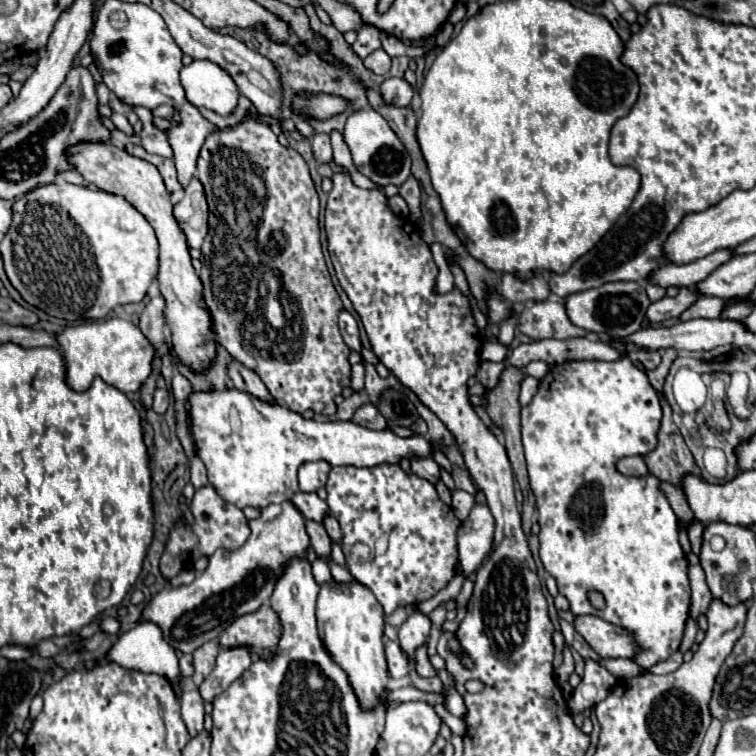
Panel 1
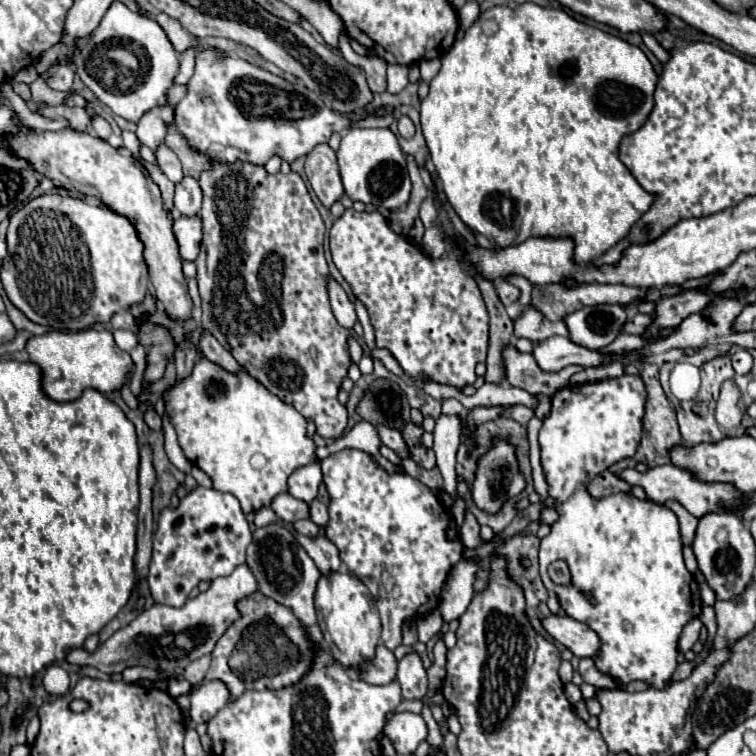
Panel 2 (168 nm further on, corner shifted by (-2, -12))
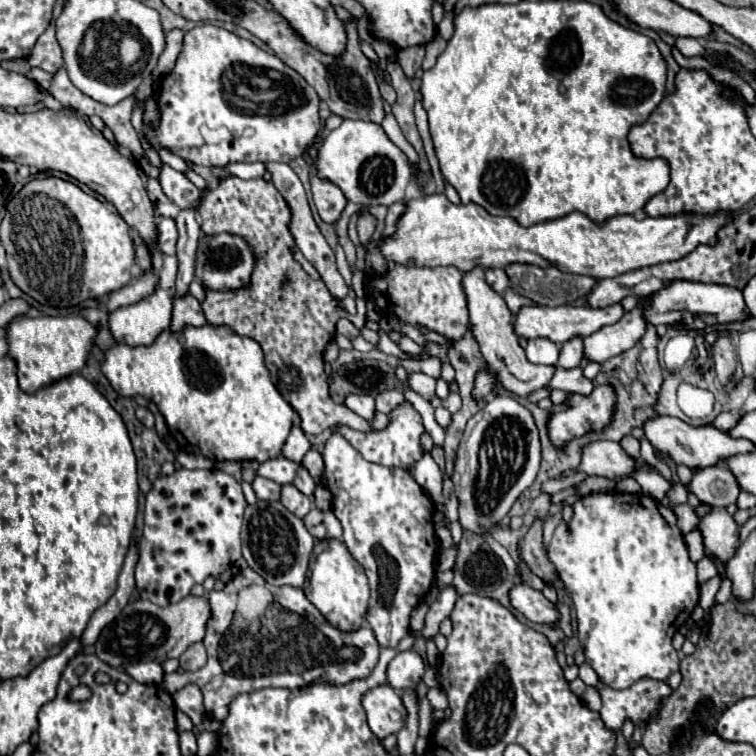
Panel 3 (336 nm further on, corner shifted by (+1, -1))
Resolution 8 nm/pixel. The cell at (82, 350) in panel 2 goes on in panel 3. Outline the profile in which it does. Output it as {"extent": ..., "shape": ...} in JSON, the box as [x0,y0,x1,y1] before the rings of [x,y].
{"extent":[7,314,95,393],"shape":[[[67,314],[63,316],[47,316],[40,317],[15,317],[9,321],[7,325],[7,343],[9,343],[9,357],[17,363],[17,379],[19,379],[19,387],[25,393],[35,393],[39,387],[45,387],[61,377],[79,373],[87,361],[87,355],[91,351],[93,345],[93,337],[95,337],[95,327],[91,323],[87,323],[83,317],[77,314]]]}

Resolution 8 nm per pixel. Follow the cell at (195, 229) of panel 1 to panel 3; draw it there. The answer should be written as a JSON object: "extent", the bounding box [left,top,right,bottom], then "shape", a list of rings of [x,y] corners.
{"extent":[155,219,177,253],"shape":[[[161,219],[157,223],[157,239],[155,239],[155,249],[159,253],[175,253],[175,243],[177,243],[177,227],[173,219]]]}

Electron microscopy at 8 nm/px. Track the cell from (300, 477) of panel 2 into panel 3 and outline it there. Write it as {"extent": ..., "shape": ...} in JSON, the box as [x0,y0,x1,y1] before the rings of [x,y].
{"extent":[257,457,299,485],"shape":[[[277,457],[277,459],[261,463],[259,469],[257,469],[257,475],[267,477],[267,479],[279,483],[279,485],[285,485],[285,483],[293,483],[297,467],[299,467],[299,463],[293,463],[289,459]]]}

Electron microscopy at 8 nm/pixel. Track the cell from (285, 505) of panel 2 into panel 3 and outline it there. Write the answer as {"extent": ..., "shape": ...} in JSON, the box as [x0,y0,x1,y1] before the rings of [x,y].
{"extent":[251,477,279,501],"shape":[[[255,477],[253,483],[251,483],[257,499],[265,499],[265,501],[277,501],[279,499],[279,485],[271,479],[265,479],[265,477]]]}

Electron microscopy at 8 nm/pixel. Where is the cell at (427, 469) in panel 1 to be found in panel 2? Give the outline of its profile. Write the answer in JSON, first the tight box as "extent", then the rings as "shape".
{"extent":[376,426,412,458],"shape":[[[376,426],[376,430],[378,430],[380,440],[382,440],[384,446],[392,448],[394,452],[398,452],[400,458],[412,458],[412,452],[410,452],[408,444],[406,444],[404,436],[402,436],[398,430],[394,430],[394,428],[386,428],[386,426]]]}

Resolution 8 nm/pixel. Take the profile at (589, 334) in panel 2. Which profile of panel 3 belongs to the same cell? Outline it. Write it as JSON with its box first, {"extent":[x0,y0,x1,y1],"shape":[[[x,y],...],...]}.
{"extent":[557,337,583,369],"shape":[[[579,337],[567,341],[561,349],[559,349],[559,361],[557,367],[561,369],[577,369],[579,363],[583,359],[583,343]]]}

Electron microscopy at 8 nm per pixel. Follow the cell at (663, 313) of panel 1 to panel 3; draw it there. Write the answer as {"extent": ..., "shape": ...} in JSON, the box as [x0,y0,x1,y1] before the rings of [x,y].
{"extent":[513,305,623,345],"shape":[[[533,305],[533,307],[523,307],[519,313],[513,317],[513,329],[517,337],[523,339],[537,339],[537,337],[547,337],[549,341],[555,341],[555,345],[563,345],[571,341],[571,337],[587,337],[595,331],[599,331],[605,325],[613,325],[621,319],[623,307],[621,305],[609,305],[603,309],[591,309],[591,307],[573,307],[573,305],[559,305],[559,307],[547,307],[547,305]]]}

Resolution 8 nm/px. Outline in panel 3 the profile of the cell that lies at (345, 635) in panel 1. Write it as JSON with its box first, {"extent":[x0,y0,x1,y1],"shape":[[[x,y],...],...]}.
{"extent":[303,539,369,631],"shape":[[[337,539],[315,541],[311,555],[311,575],[303,586],[307,599],[323,613],[323,617],[333,627],[343,631],[359,629],[365,623],[369,603],[369,585],[363,567],[351,557],[351,553],[347,553],[347,545]]]}

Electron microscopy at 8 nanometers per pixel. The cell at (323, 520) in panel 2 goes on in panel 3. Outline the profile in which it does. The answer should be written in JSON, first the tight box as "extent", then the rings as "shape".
{"extent":[293,465,315,497],"shape":[[[299,465],[299,469],[297,469],[297,477],[295,477],[293,485],[295,485],[301,493],[305,493],[307,497],[313,497],[313,491],[315,491],[315,481],[311,479],[309,471],[307,471],[303,465]]]}

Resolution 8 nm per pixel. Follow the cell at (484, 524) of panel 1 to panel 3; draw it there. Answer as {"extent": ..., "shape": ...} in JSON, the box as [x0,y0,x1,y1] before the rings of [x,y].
{"extent":[411,587,457,641],"shape":[[[445,587],[445,589],[439,593],[437,601],[429,607],[429,613],[427,613],[427,617],[425,617],[425,627],[423,627],[421,631],[411,631],[413,637],[417,637],[417,639],[421,637],[421,639],[427,639],[427,641],[433,639],[433,637],[439,633],[441,621],[443,621],[445,617],[449,617],[449,613],[453,611],[455,601],[457,601],[455,589],[453,589],[453,587]]]}

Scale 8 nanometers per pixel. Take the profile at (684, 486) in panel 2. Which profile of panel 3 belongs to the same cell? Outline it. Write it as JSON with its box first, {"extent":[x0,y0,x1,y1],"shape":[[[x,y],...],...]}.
{"extent":[581,441,641,477],"shape":[[[591,441],[583,447],[581,469],[587,475],[617,477],[631,475],[641,461],[633,461],[615,441]]]}

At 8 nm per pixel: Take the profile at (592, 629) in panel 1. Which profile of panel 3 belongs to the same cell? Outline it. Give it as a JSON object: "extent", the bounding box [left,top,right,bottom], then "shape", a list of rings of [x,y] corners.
{"extent":[509,583,559,623],"shape":[[[517,583],[509,591],[509,601],[511,605],[521,611],[529,621],[533,623],[557,623],[559,613],[553,603],[549,603],[541,591],[535,591],[523,583]]]}

